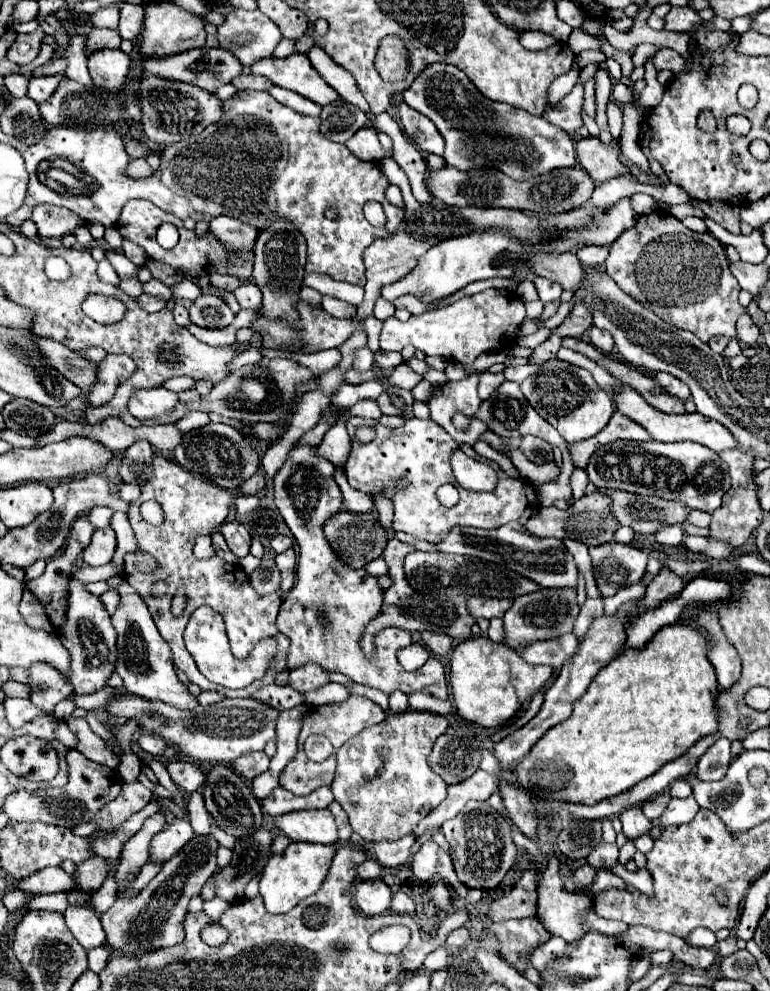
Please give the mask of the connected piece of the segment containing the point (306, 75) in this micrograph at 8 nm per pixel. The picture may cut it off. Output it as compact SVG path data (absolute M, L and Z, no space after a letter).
M291 54L287 58L263 58L251 64L253 74L267 76L277 86L293 90L303 98L315 104L329 104L339 98L339 94L319 76L319 72L311 66L305 54Z

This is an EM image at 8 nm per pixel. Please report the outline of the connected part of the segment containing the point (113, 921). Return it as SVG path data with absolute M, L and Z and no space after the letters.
M211 834L195 836L177 856L165 862L161 872L135 898L119 898L107 912L103 912L101 924L107 934L107 946L121 954L141 956L151 950L181 944L185 940L183 920L187 914L187 904L193 896L201 894L203 884L215 874L217 848L219 842Z

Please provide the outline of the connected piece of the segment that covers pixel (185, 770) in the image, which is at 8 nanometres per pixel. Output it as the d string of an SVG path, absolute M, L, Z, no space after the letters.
M185 760L169 762L167 770L171 774L171 780L179 788L183 788L185 792L189 792L189 794L195 792L195 790L199 790L203 786L203 782L205 782L205 772L199 766L191 764L191 762L185 762Z

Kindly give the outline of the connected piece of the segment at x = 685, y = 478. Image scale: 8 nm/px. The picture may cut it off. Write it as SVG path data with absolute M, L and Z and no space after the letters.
M611 442L597 450L589 464L587 476L595 488L625 490L643 496L657 496L663 500L681 500L689 508L715 512L719 508L723 494L729 488L729 478L723 460L697 442Z

